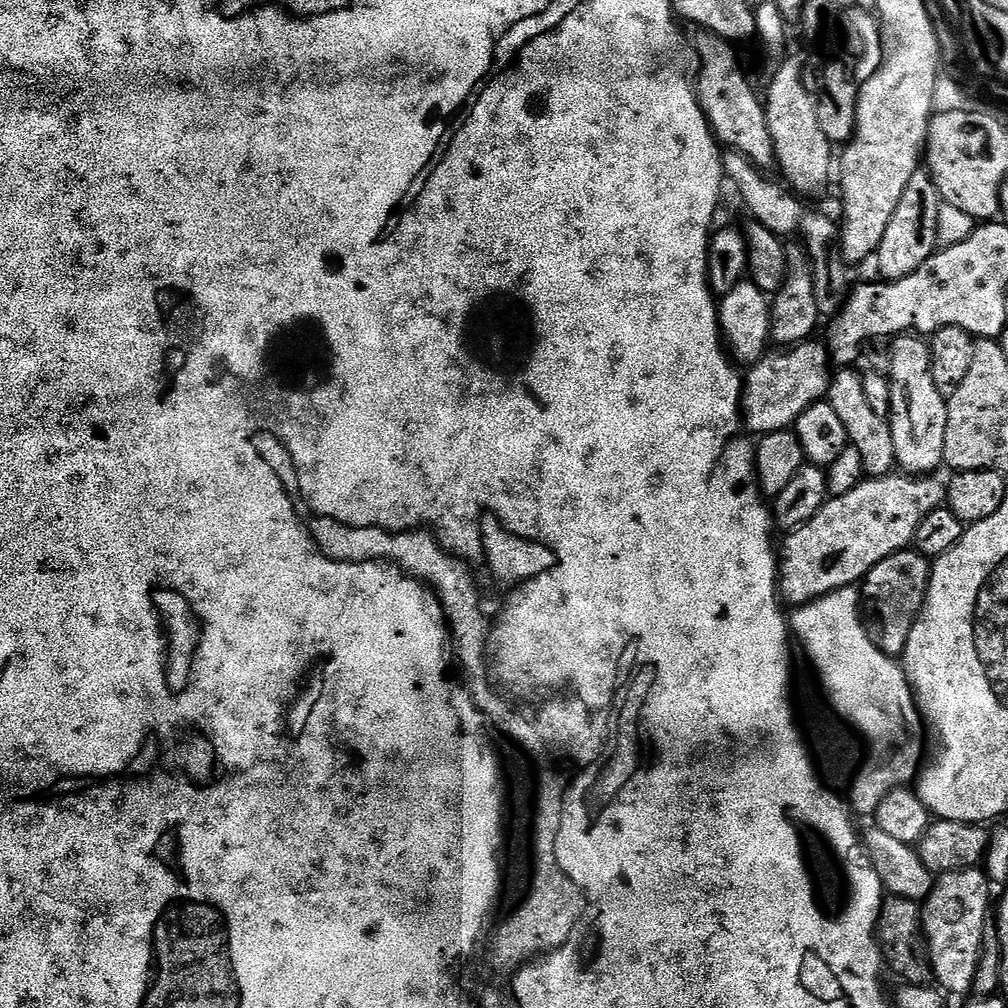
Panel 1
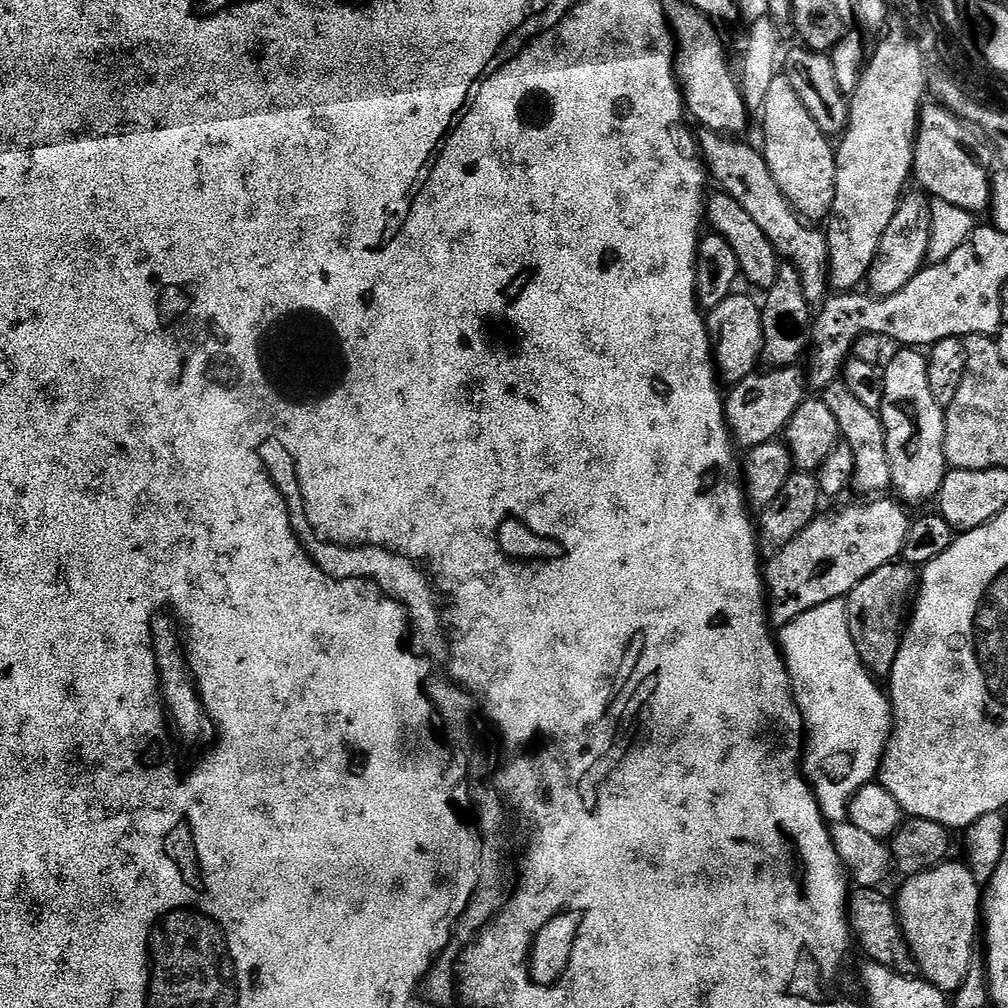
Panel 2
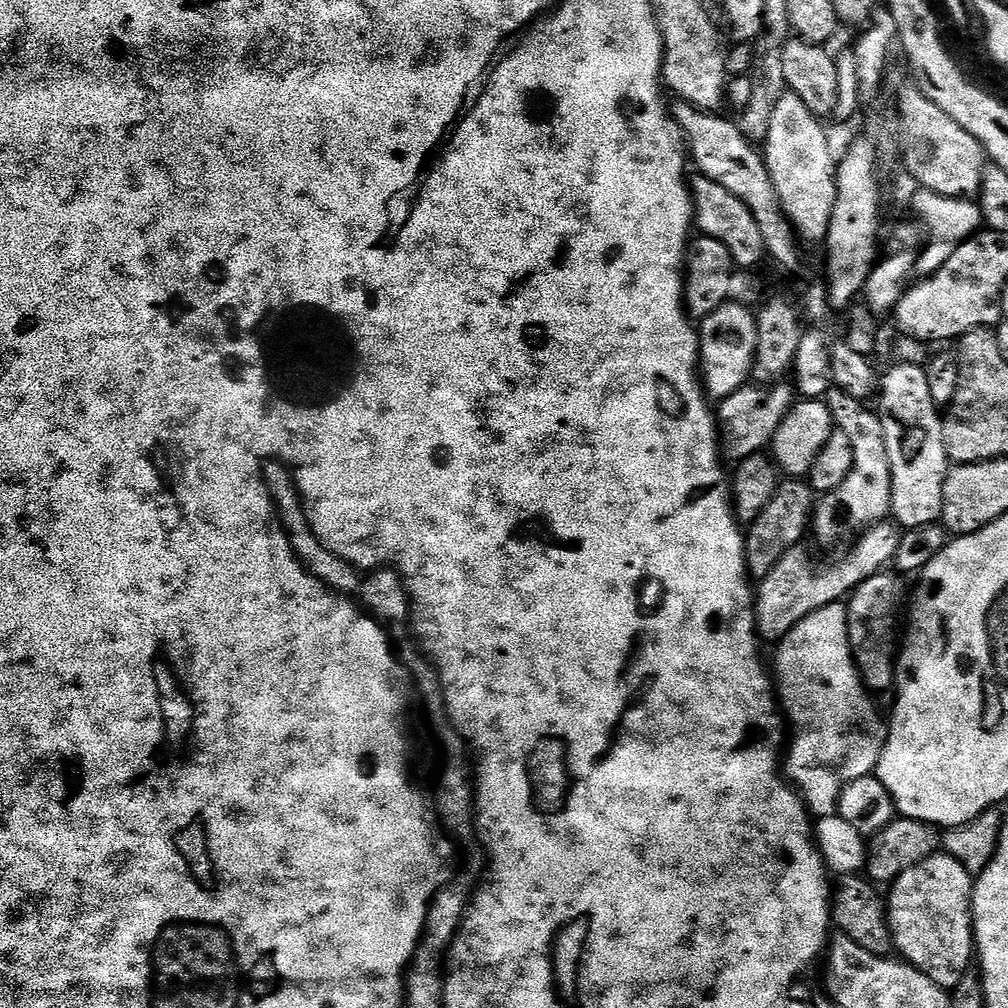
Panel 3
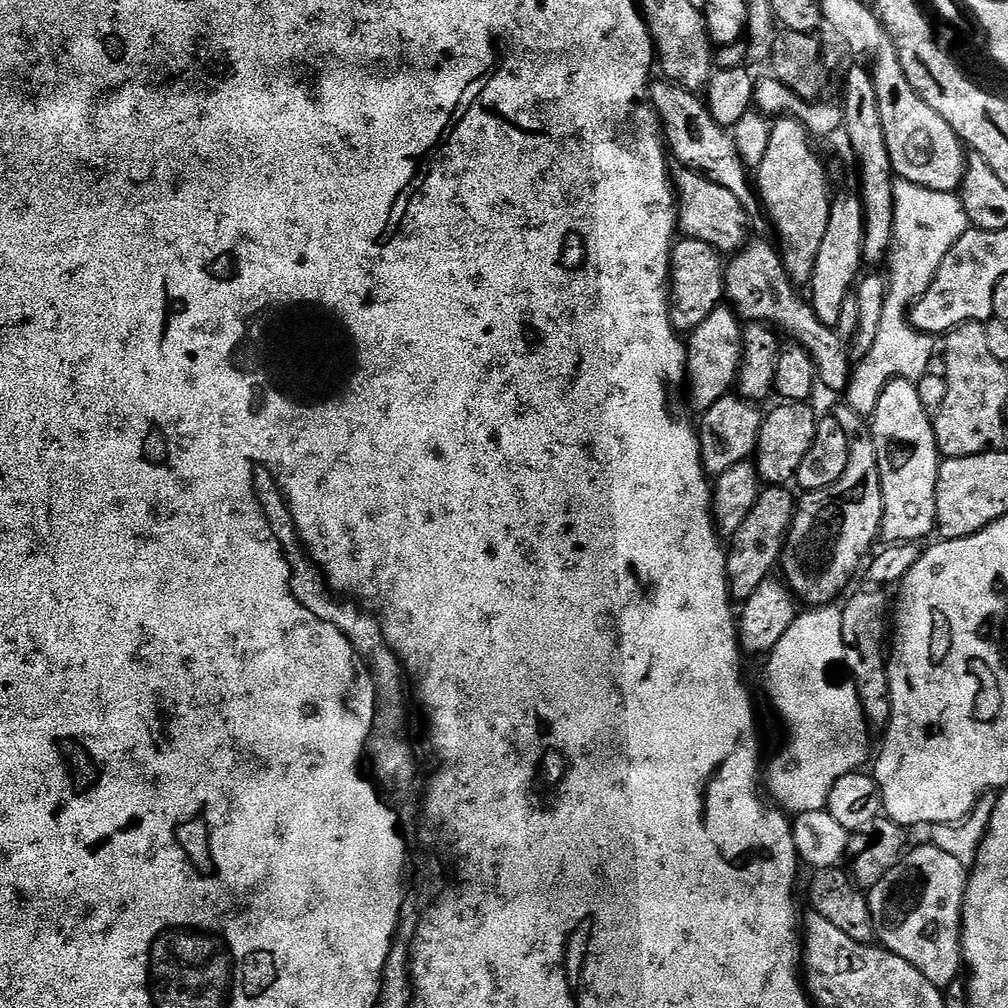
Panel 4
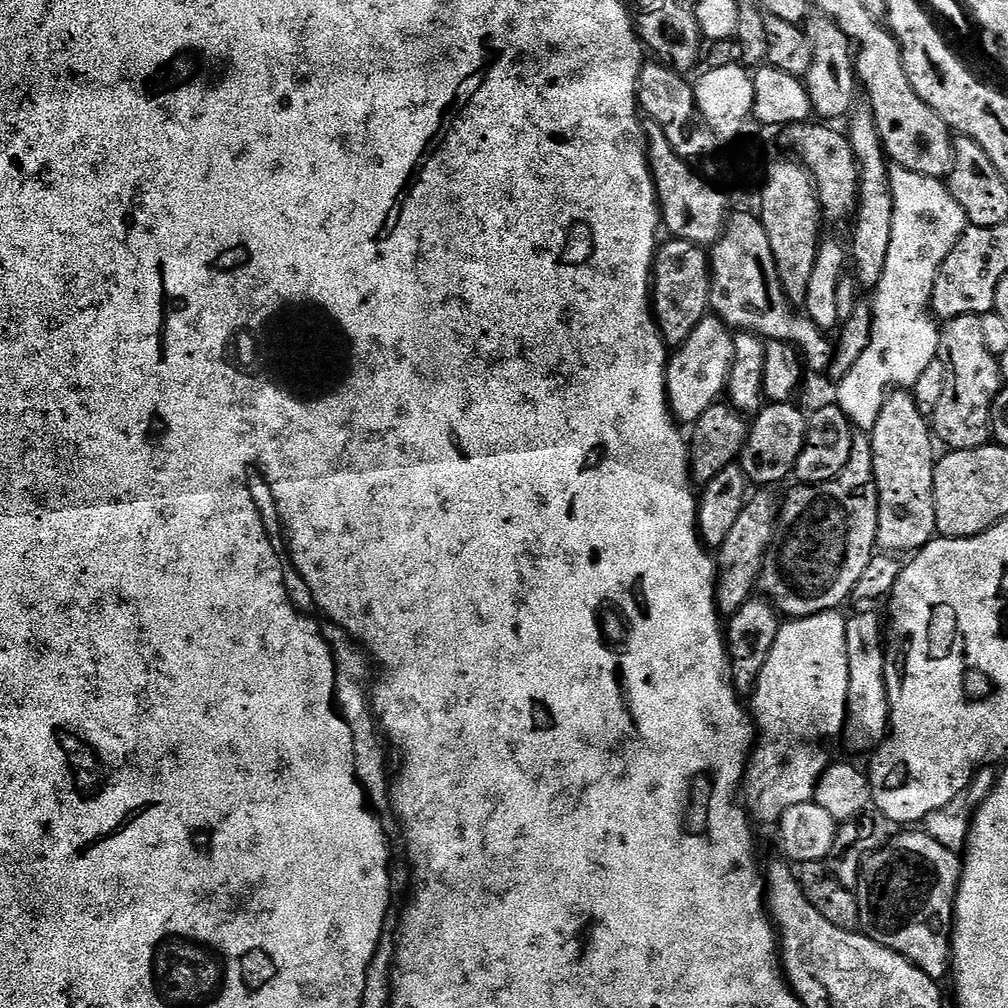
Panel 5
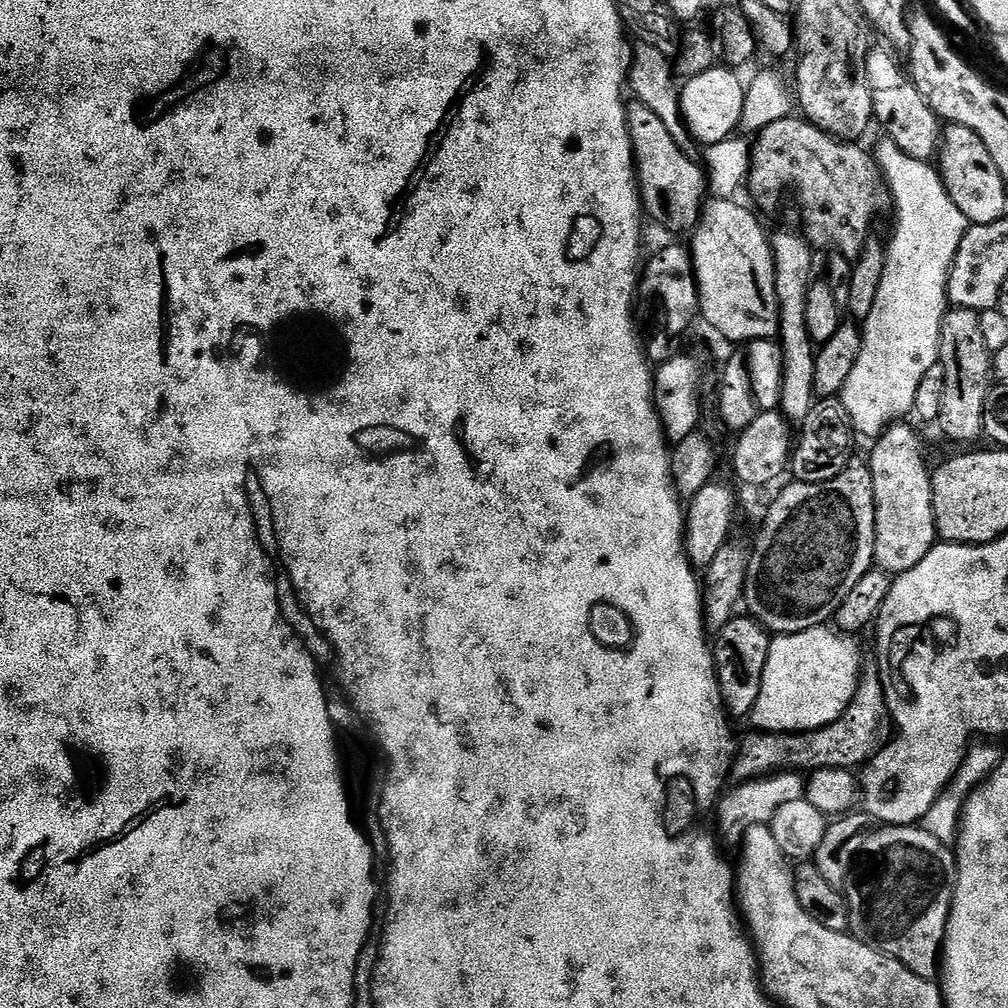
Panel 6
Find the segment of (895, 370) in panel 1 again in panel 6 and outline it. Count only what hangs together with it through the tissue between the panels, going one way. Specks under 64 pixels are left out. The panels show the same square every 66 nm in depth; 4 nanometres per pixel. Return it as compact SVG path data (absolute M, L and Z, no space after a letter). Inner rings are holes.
M908 422L887 428L872 448L872 485L876 503L875 567L889 574L908 572L938 542L932 505L932 472L924 461L924 448Z

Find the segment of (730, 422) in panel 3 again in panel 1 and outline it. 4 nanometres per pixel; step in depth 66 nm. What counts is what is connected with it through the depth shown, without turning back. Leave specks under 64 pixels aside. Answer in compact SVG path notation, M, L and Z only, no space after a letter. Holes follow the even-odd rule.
M804 341L785 350L769 351L757 364L747 369L748 376L746 372L742 380L740 410L743 427L749 433L765 436L771 432L783 432L810 405L819 403L827 395L830 361L827 347L817 342Z

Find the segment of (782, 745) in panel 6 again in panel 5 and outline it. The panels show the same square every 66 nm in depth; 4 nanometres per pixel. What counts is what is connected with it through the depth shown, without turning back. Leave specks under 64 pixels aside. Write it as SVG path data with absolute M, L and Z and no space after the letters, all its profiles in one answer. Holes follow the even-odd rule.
M860 610L847 617L846 630L846 662L850 666L850 682L848 683L848 717L844 720L842 741L852 752L875 753L884 739L892 722L892 711L886 690L886 674L884 673L884 645L886 632L882 620L875 616L875 611Z

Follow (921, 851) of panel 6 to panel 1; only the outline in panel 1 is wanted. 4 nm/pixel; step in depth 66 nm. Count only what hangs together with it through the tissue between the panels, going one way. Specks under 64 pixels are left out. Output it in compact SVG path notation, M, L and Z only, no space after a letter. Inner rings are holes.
M979 867L964 868L943 873L933 883L932 892L923 901L922 927L928 956L932 959L932 974L935 983L945 993L953 992L956 996L964 997L971 993L974 970L978 970L980 961L982 934L990 922L988 888L990 881Z

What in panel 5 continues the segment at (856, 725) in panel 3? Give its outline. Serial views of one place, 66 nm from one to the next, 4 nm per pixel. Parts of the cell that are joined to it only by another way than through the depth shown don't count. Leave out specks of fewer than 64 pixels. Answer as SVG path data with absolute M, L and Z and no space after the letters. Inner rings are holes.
M833 610L831 612L823 612L822 614L814 614L813 616L803 616L801 620L789 619L787 622L781 623L780 629L778 630L778 638L774 642L774 650L770 650L770 658L766 658L766 666L762 666L762 674L758 678L758 682L756 683L755 692L751 693L750 700L752 700L752 708L750 704L750 712L754 717L754 723L758 729L759 735L762 739L755 745L754 751L748 761L748 767L744 769L744 779L740 785L739 795L742 797L742 807L745 812L748 813L749 817L753 821L761 820L762 823L768 824L771 822L779 821L780 816L786 810L790 810L790 806L802 806L803 804L811 804L813 803L814 797L816 795L816 787L818 786L818 782L820 781L820 773L822 771L822 763L820 764L820 744L819 740L832 740L841 735L844 730L844 720L848 717L848 683L850 682L850 666L846 662L846 630L844 629L844 625L846 623L845 613L840 610Z

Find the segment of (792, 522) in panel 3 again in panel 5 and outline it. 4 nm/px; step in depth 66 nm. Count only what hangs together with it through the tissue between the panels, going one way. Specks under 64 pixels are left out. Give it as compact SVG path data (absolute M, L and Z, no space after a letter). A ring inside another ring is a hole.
M760 490L757 492L760 492L757 496L752 494L747 497L742 514L738 514L738 518L734 518L734 526L730 526L730 534L726 534L726 542L722 542L722 546L718 550L718 555L715 557L716 611L724 618L732 616L738 610L742 610L745 602L753 599L754 593L758 588L764 556L768 553L768 548L772 545L772 539L776 536L776 522L780 519L780 504L778 500L775 500L768 493L771 491Z

